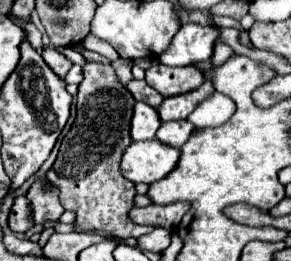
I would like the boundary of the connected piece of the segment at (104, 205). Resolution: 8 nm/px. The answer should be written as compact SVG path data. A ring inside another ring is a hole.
M84 65L84 81L76 95L76 121L72 131L62 139L56 163L46 173L46 179L60 189L60 201L68 211L76 213L76 223L90 231L104 231L112 237L140 237L152 227L136 225L128 219L132 199L136 195L134 183L120 175L120 159L130 139L134 97L116 79L112 65Z

